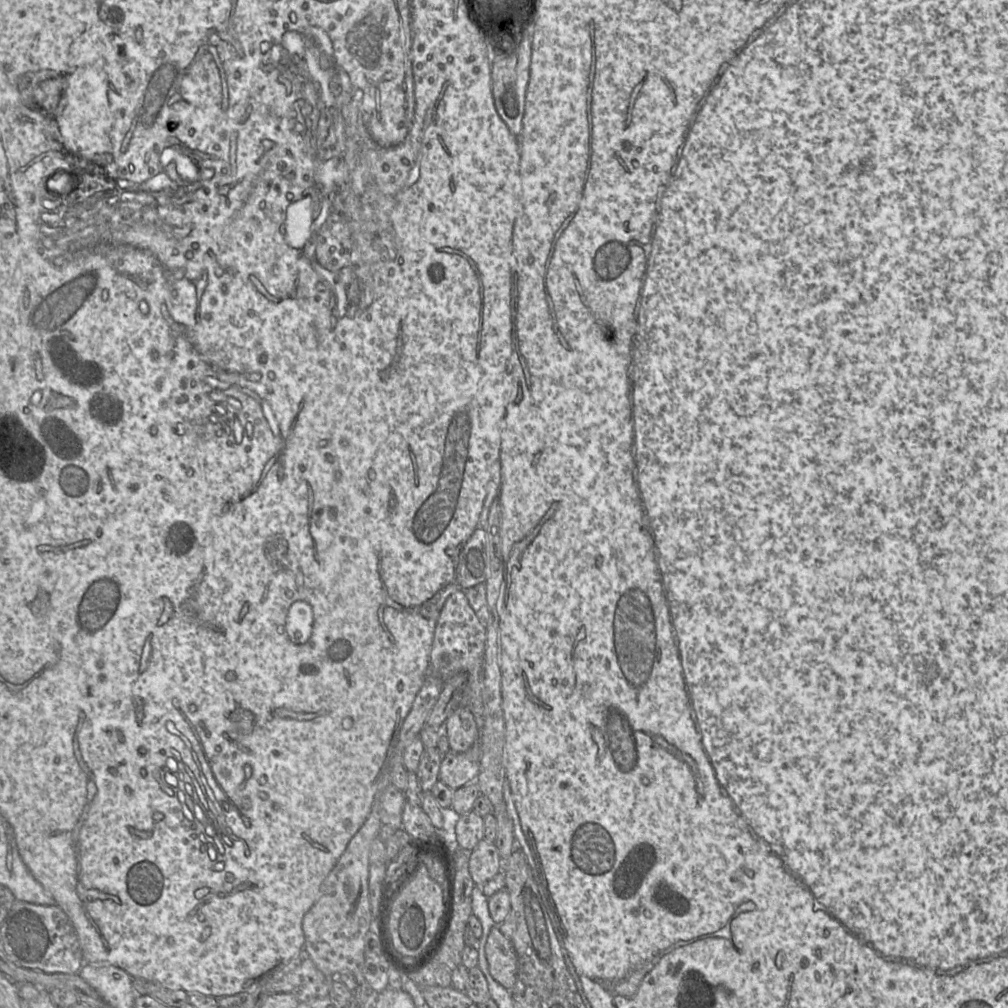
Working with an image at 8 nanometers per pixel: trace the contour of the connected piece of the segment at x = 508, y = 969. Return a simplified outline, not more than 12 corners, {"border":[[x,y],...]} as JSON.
{"border":[[494,926],[485,944],[489,972],[512,990],[518,959]]}

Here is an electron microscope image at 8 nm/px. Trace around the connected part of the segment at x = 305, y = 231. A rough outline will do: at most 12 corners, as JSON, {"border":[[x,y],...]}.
{"border":[[313,200],[287,208],[285,239],[296,248],[311,236]]}

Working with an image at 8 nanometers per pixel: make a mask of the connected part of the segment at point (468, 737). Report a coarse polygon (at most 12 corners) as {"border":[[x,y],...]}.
{"border":[[457,707],[443,724],[450,749],[465,752],[479,738],[474,715]]}

